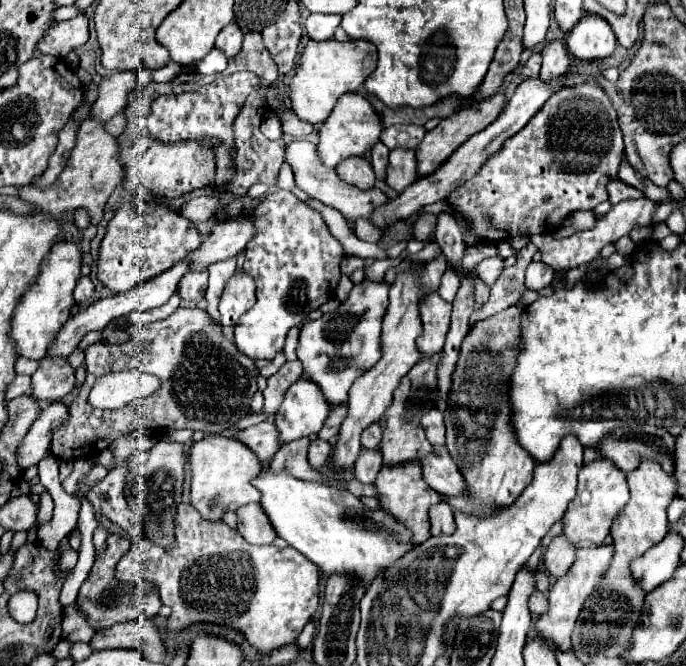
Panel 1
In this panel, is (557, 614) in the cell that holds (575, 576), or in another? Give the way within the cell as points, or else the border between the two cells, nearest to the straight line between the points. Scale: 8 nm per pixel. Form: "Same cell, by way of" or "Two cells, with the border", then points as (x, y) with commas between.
Same cell, by way of (569, 595)

